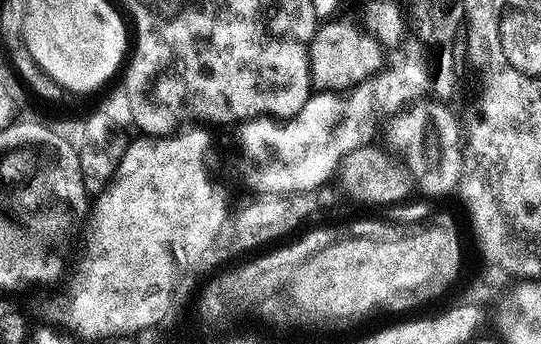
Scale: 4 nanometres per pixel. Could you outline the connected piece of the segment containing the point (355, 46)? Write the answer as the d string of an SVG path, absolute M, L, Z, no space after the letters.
M328 20L325 24L317 25L316 34L313 36L312 41L308 43L308 75L312 78L313 87L317 91L320 92L348 92L351 91L353 88L360 85L362 82L367 82L370 78L373 77L383 67L384 65L384 54L386 54L385 47L381 46L379 42L376 41L375 38L372 37L371 34L368 33L367 29L361 28L359 25L358 27L355 26L352 22L332 22L336 20Z

